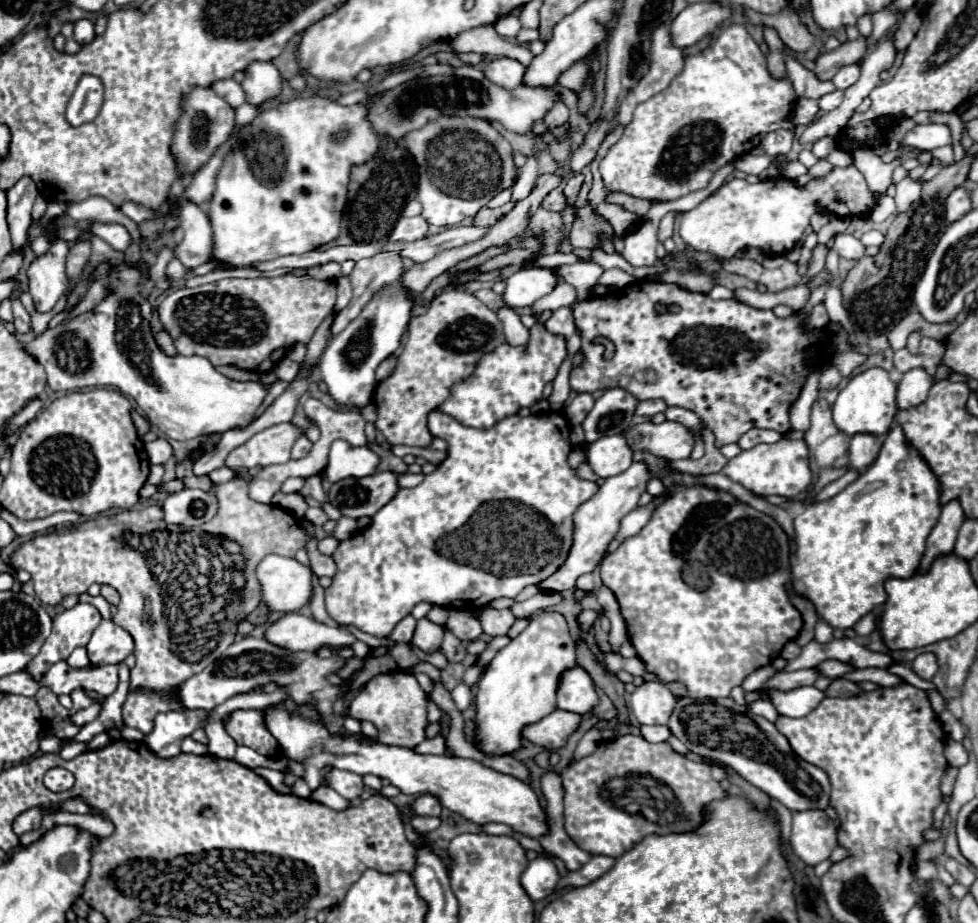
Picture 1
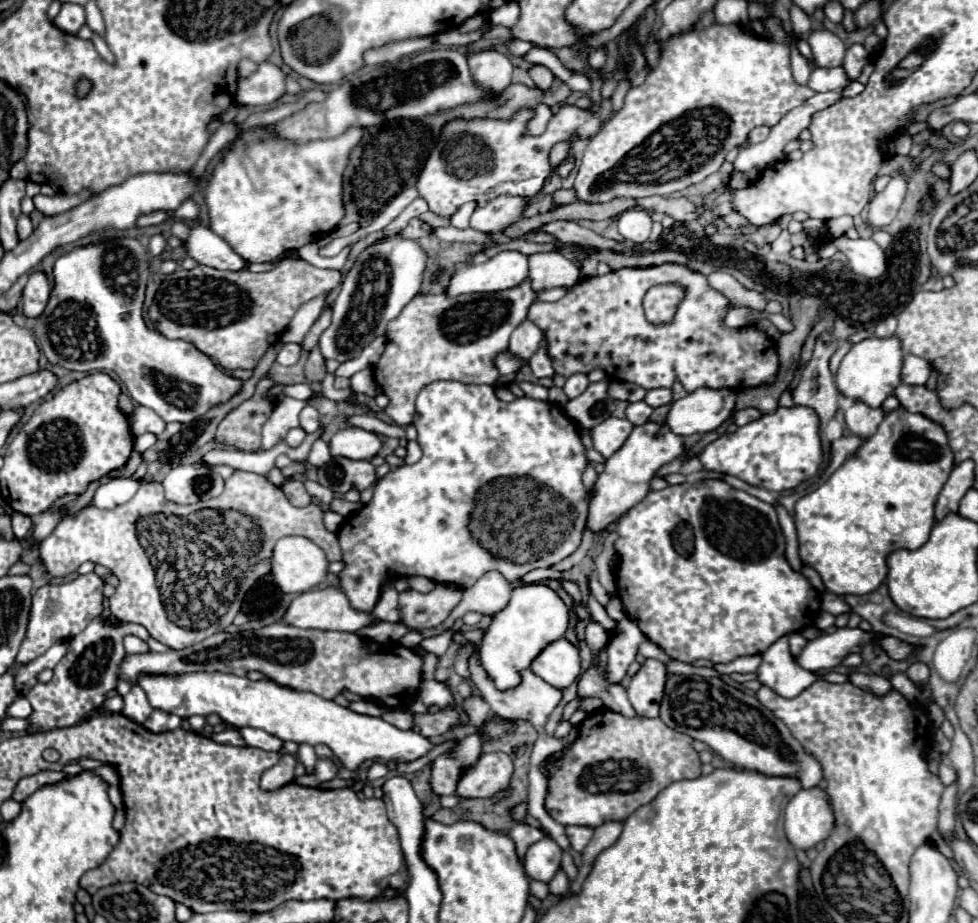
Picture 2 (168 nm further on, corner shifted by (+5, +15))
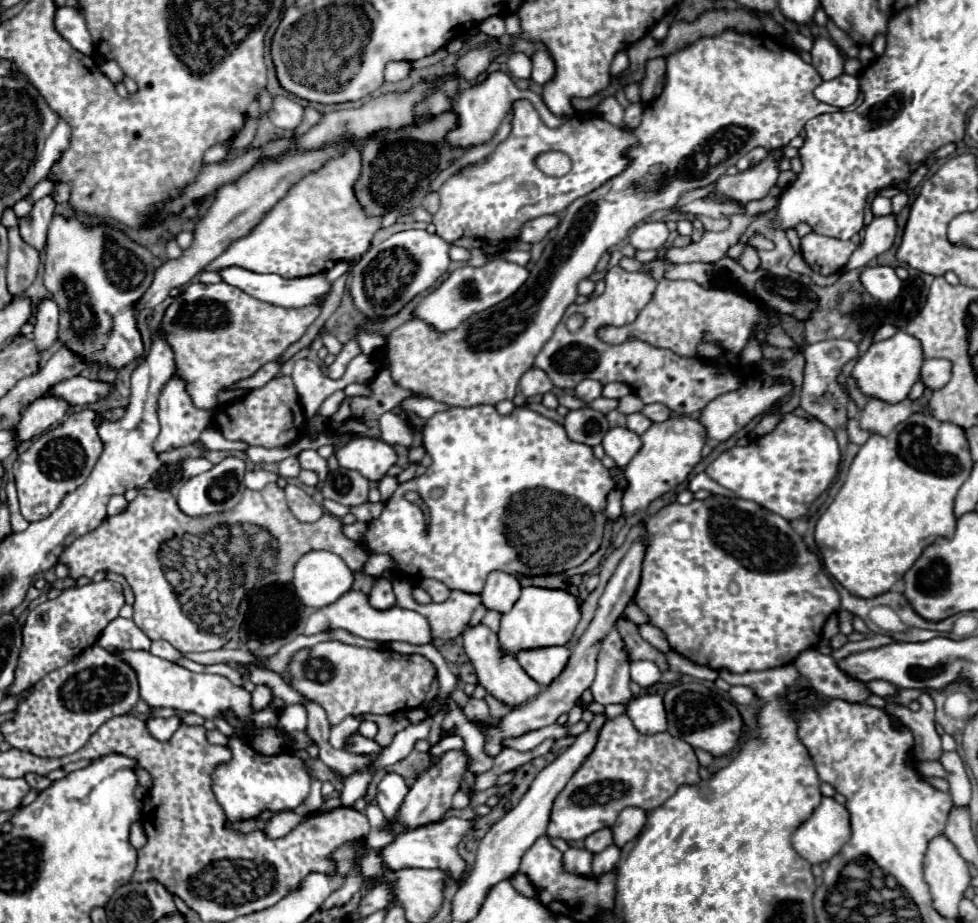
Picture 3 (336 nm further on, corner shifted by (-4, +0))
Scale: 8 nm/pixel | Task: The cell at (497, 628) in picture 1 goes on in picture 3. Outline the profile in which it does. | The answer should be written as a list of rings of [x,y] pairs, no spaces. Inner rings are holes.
[[[492,571],[486,579],[486,585],[480,597],[486,609],[508,613],[516,603],[516,599],[520,597],[520,589],[522,587],[514,575],[508,575],[504,571]]]

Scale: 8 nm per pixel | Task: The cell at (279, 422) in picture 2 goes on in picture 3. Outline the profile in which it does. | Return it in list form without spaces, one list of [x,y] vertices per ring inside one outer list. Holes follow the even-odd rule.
[[[336,391],[334,395],[330,395],[330,397],[320,405],[320,415],[324,415],[326,419],[328,419],[330,415],[334,415],[336,409],[338,409],[338,405],[340,405],[340,401],[342,401],[344,397],[346,397],[344,391]]]

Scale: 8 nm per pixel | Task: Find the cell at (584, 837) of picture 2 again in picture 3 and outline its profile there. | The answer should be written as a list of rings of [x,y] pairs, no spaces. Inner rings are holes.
[[[604,827],[600,831],[596,831],[596,837],[592,837],[592,853],[600,853],[604,851],[608,845],[612,845],[614,839],[612,839],[612,829],[610,827]]]

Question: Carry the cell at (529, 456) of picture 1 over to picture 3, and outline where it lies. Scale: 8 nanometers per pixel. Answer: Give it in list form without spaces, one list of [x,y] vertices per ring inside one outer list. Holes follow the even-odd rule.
[[[492,405],[452,407],[450,411],[432,415],[422,435],[434,463],[422,477],[398,485],[386,501],[382,515],[368,523],[364,537],[368,551],[388,553],[402,575],[432,577],[448,589],[480,593],[486,575],[494,569],[512,575],[564,573],[582,565],[598,551],[606,523],[606,497],[616,483],[600,459],[594,457],[592,447],[570,441],[560,423],[528,407],[514,407],[510,415],[500,415]],[[408,491],[416,491],[428,503],[428,511],[406,501],[404,495]]]

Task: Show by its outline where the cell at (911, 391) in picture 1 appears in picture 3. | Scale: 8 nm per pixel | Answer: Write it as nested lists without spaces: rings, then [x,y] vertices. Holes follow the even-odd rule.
[[[926,359],[922,365],[922,375],[920,379],[924,381],[926,387],[930,389],[940,389],[944,387],[952,377],[952,361],[948,359]]]

